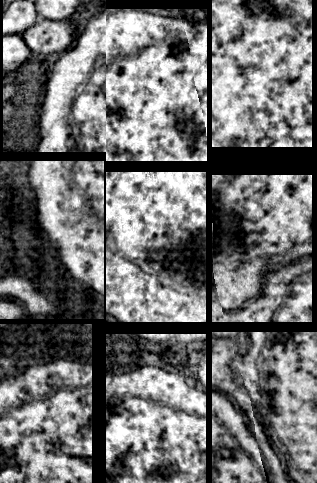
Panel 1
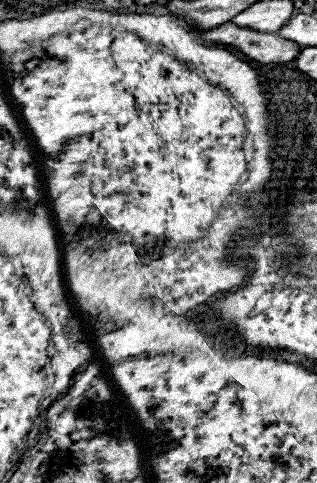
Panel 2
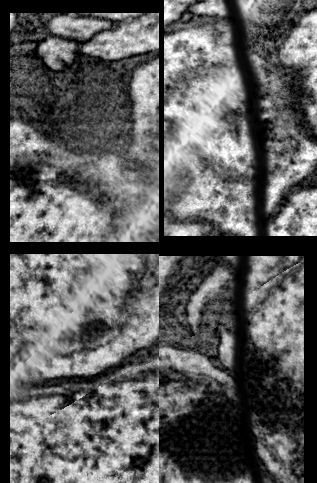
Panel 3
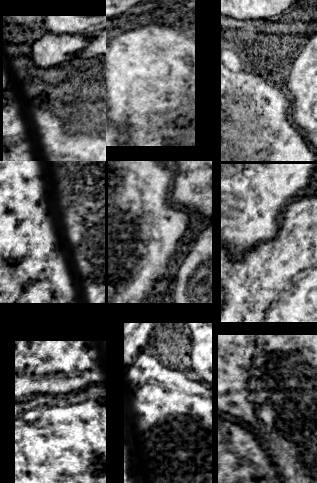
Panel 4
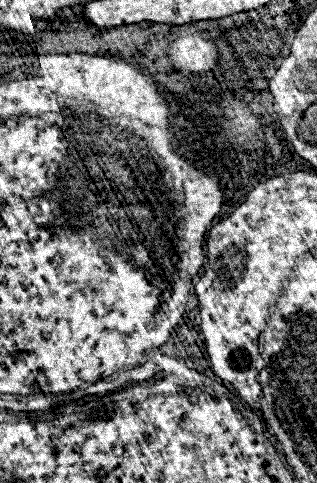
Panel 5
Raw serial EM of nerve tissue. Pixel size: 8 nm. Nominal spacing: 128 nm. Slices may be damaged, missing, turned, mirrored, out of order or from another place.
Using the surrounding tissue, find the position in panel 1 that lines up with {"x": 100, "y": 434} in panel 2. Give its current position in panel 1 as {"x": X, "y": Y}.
{"x": 220, "y": 477}

